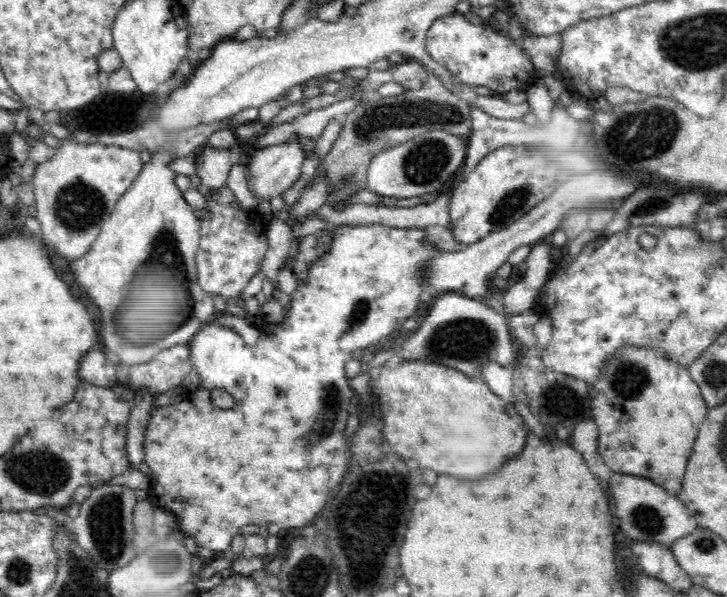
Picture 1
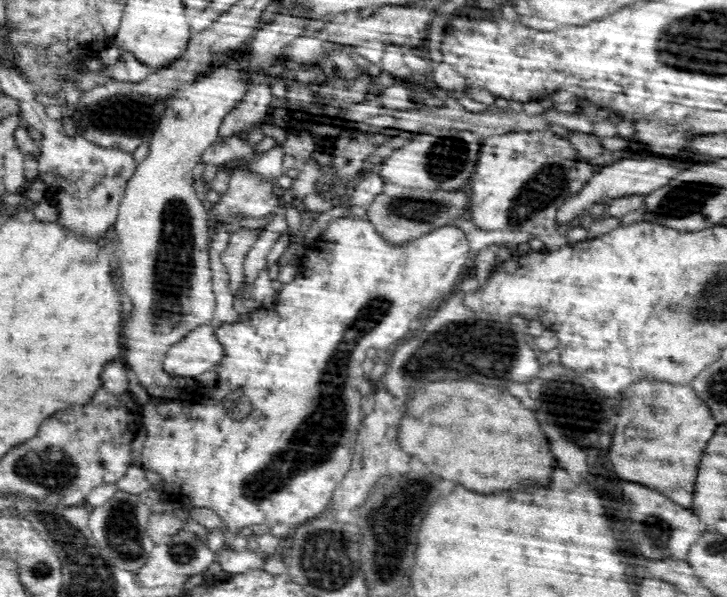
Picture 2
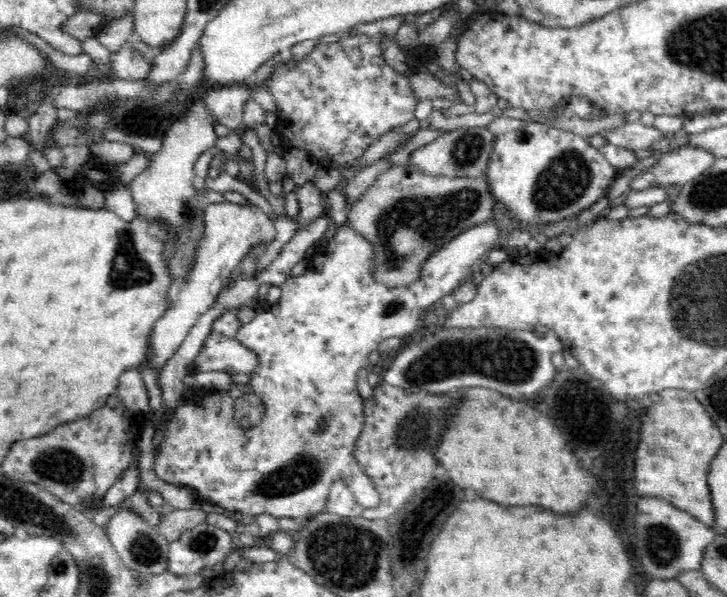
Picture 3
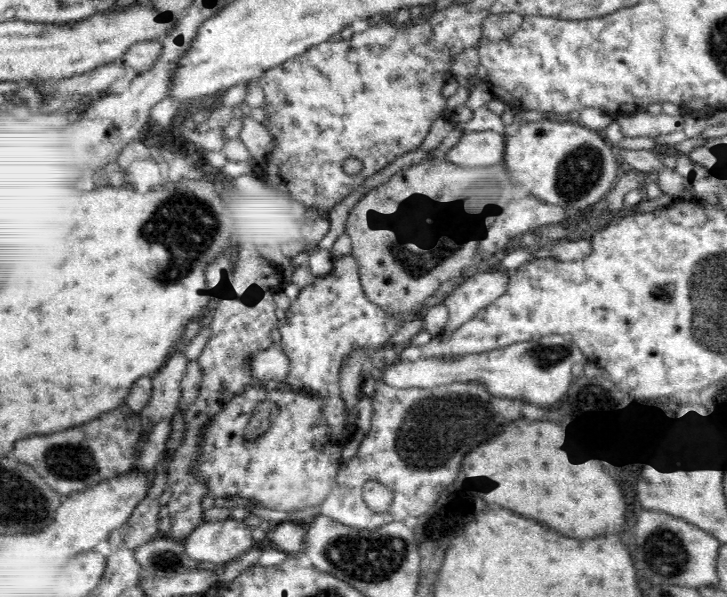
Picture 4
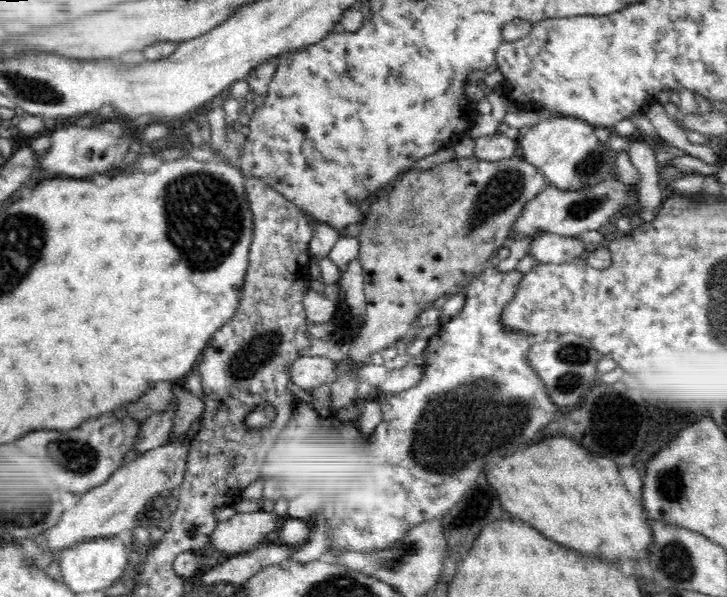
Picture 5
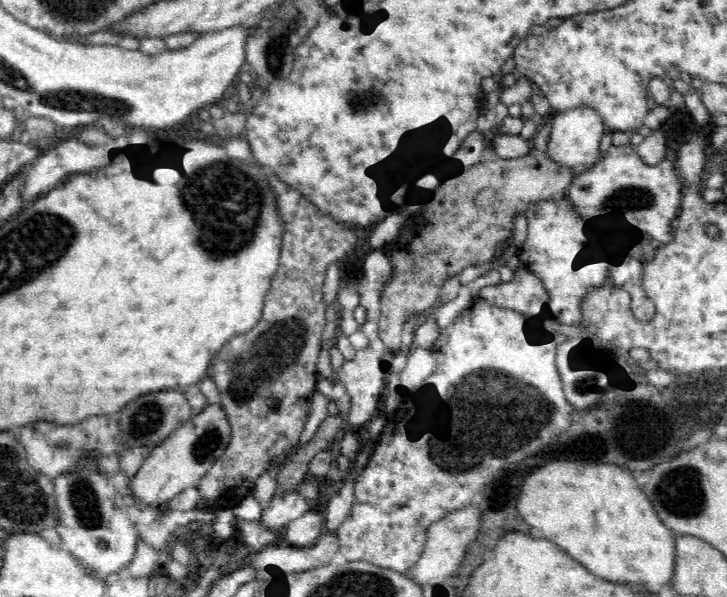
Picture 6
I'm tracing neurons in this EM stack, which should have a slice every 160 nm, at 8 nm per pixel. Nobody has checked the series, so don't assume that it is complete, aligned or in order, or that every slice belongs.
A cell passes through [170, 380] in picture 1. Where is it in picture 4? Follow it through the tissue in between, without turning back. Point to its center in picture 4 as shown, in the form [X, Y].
[271, 364]

